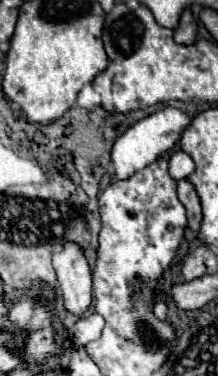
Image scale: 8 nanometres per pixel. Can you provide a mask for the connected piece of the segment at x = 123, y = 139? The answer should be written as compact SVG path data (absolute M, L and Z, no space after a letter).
M165 106L165 108L145 116L143 120L135 122L133 126L129 126L117 138L117 142L111 150L111 172L113 172L113 176L123 180L123 178L129 178L133 172L145 168L149 162L159 158L163 152L171 150L179 142L179 134L183 134L183 130L189 124L191 124L191 116L187 114L187 110L177 108L177 106Z

